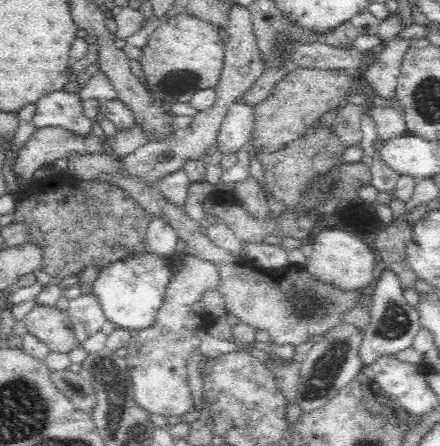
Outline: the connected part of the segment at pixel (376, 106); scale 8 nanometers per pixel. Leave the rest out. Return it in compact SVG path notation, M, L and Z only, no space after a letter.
M374 101L369 105L370 114L376 121L376 129L378 132L377 139L391 139L399 137L407 133L407 122L402 113L395 108L389 107L381 101Z

